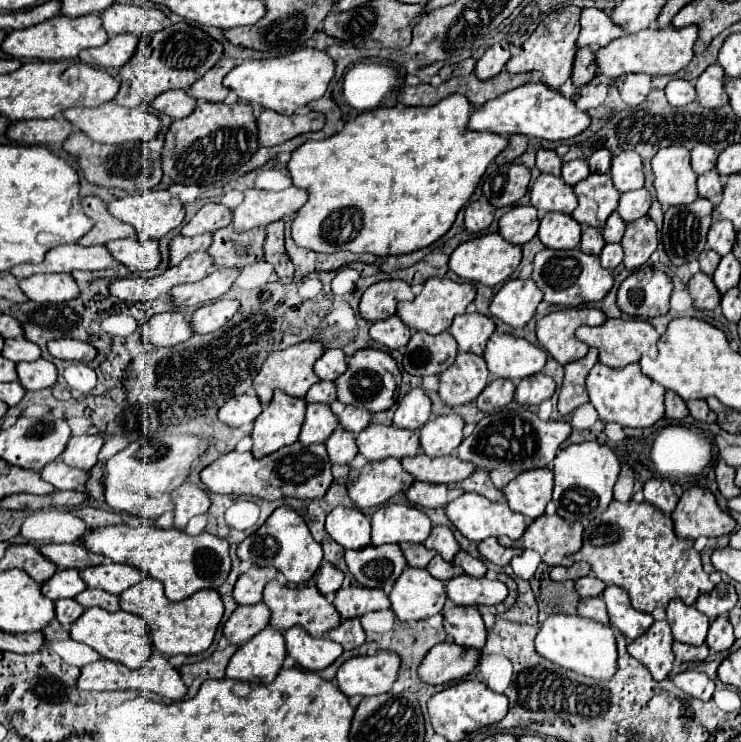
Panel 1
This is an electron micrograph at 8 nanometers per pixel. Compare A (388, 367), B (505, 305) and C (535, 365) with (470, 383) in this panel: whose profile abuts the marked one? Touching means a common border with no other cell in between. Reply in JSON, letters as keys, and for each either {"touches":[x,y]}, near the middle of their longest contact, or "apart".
{"A":"apart","B":"apart","C":{"touches":[486,366]}}

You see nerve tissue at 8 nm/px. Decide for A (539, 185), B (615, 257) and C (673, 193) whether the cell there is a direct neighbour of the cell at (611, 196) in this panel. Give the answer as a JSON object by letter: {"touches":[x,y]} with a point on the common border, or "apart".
{"A":{"touches":[576,200]},"B":"apart","C":"apart"}

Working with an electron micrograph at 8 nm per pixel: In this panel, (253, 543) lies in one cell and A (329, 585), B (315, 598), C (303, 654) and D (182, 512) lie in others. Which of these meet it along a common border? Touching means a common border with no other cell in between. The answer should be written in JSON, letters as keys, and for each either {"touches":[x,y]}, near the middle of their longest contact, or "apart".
{"A":{"touches":[316,570]},"B":{"touches":[298,585]},"C":"apart","D":"apart"}

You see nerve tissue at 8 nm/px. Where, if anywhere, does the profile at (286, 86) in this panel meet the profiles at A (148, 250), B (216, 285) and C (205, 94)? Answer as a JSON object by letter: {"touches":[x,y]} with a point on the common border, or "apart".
{"A":"apart","B":"apart","C":{"touches":[226,76]}}

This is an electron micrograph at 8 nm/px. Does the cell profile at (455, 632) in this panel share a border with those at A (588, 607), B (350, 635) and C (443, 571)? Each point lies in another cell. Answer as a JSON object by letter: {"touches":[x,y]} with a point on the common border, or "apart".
{"A":"apart","B":"apart","C":"apart"}

